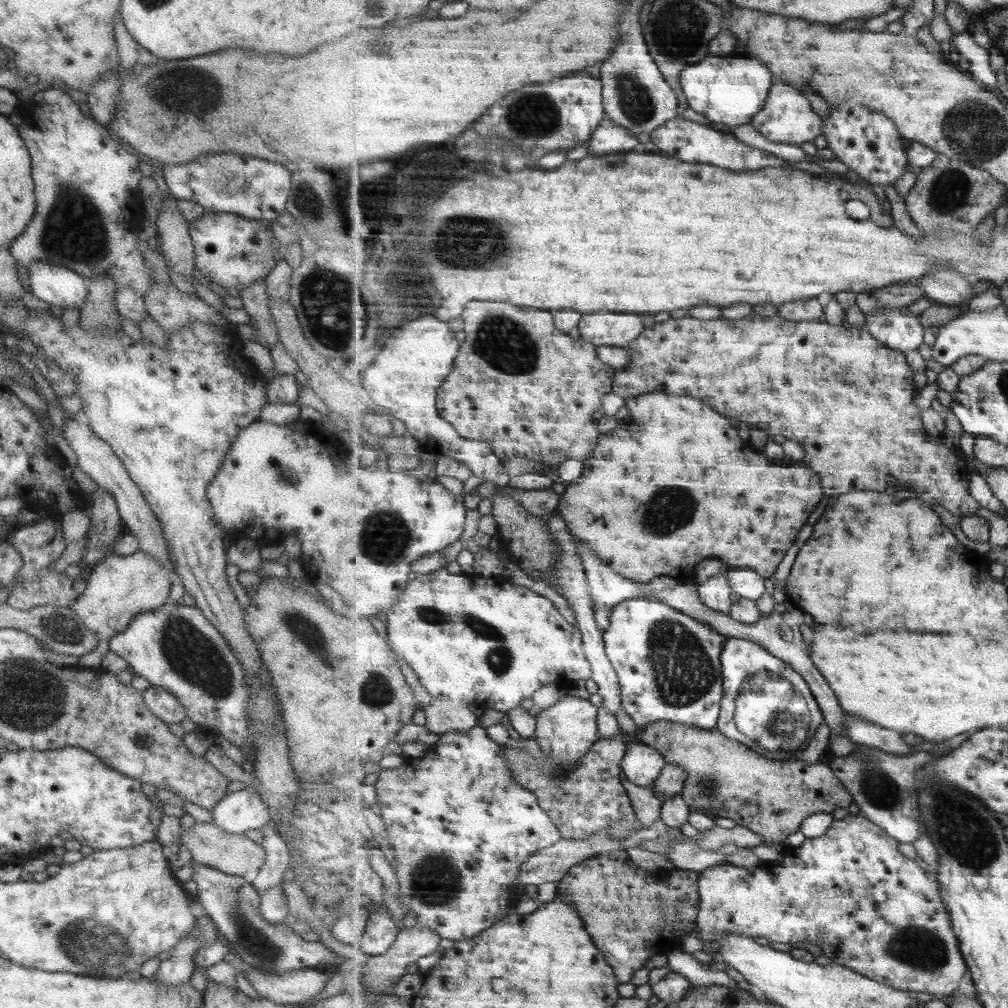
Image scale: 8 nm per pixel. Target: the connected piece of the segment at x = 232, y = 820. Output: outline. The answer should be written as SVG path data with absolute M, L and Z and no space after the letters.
M248 788L228 794L211 811L212 823L232 834L244 835L248 830L262 829L272 821L266 803L255 790Z

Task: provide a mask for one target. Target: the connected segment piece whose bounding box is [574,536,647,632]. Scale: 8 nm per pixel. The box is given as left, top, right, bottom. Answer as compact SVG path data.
M575 537L590 579L590 594L596 602L597 621L606 632L615 606L634 598L647 598L645 584L615 571L582 537Z

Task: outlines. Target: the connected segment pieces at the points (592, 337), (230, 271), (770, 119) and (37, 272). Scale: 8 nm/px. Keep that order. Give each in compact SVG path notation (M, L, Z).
M599 312L585 315L580 329L586 341L596 346L611 345L628 349L647 328L638 314Z
M205 211L202 216L189 223L189 234L195 251L195 265L198 270L214 284L225 289L236 288L242 291L255 282L266 278L266 275L281 261L281 253L272 246L272 222L240 217L238 214Z
M776 81L766 108L755 116L752 123L772 142L804 146L805 143L813 143L816 138L825 134L825 119L822 112L813 107L812 101L803 91L788 83Z
M41 260L28 266L30 290L49 306L62 309L82 307L88 296L89 280L74 270L60 264Z

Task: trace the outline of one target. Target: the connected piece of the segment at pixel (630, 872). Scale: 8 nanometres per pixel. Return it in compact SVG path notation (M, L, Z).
M626 849L601 853L575 866L558 884L558 890L560 895L579 908L588 932L617 971L619 981L624 984L631 983L638 970L650 967L652 956L679 948L683 936L694 934L694 922L698 922L703 908L699 872L678 868L672 871L647 871L634 865Z

